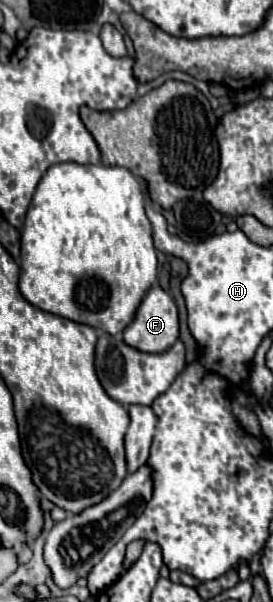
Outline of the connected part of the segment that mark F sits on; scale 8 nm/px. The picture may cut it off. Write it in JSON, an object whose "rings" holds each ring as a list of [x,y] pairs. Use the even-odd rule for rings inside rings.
{"rings":[[[159,285],[149,287],[135,311],[135,319],[123,331],[123,341],[145,353],[161,353],[169,349],[177,341],[177,337],[179,337],[179,317],[175,301]]]}

